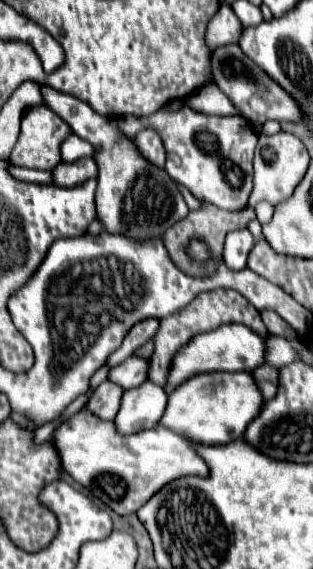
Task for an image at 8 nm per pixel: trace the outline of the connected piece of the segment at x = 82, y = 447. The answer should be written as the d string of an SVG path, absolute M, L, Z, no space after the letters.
M81 408L69 420L59 424L51 442L61 458L63 470L121 516L133 514L147 498L151 498L151 494L155 494L155 490L159 490L159 486L165 486L175 478L187 474L207 476L207 464L191 450L191 444L173 430L157 426L123 436L113 422L97 418L87 408Z

